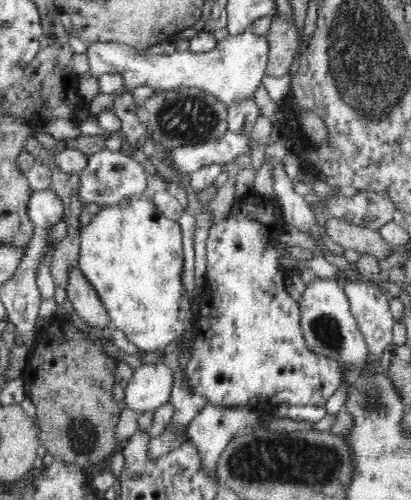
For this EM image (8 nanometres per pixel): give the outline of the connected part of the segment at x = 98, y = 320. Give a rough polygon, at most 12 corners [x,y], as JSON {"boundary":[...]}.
{"boundary":[[76,266],[66,280],[67,298],[88,325],[111,324],[99,294]]}

